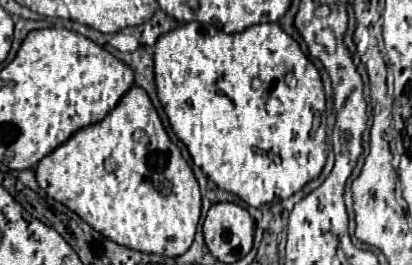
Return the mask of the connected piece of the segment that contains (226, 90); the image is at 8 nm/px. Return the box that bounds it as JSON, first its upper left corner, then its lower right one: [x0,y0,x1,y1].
[153,22,327,208]

